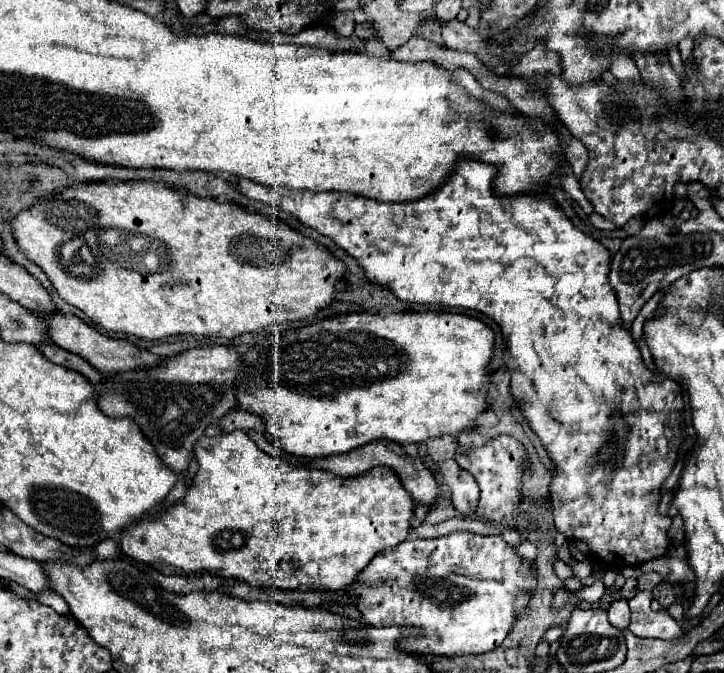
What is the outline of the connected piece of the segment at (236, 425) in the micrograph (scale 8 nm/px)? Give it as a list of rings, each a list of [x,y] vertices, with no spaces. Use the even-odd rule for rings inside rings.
[[[232,410],[228,412],[224,418],[220,418],[216,424],[220,424],[224,428],[224,432],[232,432],[232,430],[256,430],[266,434],[266,426],[262,422],[260,416],[254,416],[250,412],[242,412],[242,410]]]

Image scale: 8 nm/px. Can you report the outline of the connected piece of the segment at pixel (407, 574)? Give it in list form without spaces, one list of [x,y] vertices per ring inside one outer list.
[[[452,532],[434,540],[412,538],[376,554],[374,560],[370,560],[370,564],[358,574],[354,584],[348,586],[348,592],[354,596],[356,608],[360,610],[366,626],[422,628],[422,636],[406,636],[406,640],[402,640],[402,648],[406,648],[406,652],[418,652],[420,656],[470,656],[490,652],[504,642],[518,616],[514,606],[518,594],[532,590],[536,584],[534,570],[530,570],[528,576],[520,574],[524,564],[528,562],[520,560],[502,536]]]

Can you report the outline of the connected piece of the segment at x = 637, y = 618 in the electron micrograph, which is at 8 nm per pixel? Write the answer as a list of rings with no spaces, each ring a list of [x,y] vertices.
[[[644,590],[638,592],[632,600],[628,600],[630,604],[630,632],[634,636],[640,638],[680,638],[682,628],[676,624],[674,618],[670,618],[670,614],[666,610],[654,612],[650,608],[652,604],[652,592]]]

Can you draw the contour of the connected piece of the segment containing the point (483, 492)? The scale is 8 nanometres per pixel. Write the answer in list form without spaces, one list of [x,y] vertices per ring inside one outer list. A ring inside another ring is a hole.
[[[496,436],[490,438],[484,446],[458,446],[456,452],[456,462],[460,468],[470,472],[478,486],[480,486],[480,504],[478,504],[478,516],[494,520],[494,522],[504,522],[508,526],[522,528],[528,524],[528,518],[518,516],[518,504],[520,504],[520,488],[522,488],[522,458],[524,458],[524,446],[514,440],[512,436]]]

